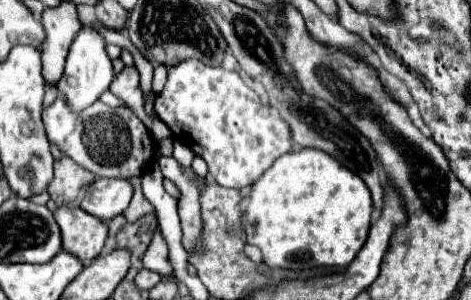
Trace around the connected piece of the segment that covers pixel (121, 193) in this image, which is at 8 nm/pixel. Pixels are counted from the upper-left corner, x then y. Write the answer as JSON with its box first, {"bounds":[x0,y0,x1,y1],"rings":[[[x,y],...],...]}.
{"bounds":[80,179,132,221],"rings":[[[96,179],[88,185],[80,209],[102,221],[110,221],[128,207],[130,199],[132,185],[126,179]]]}

